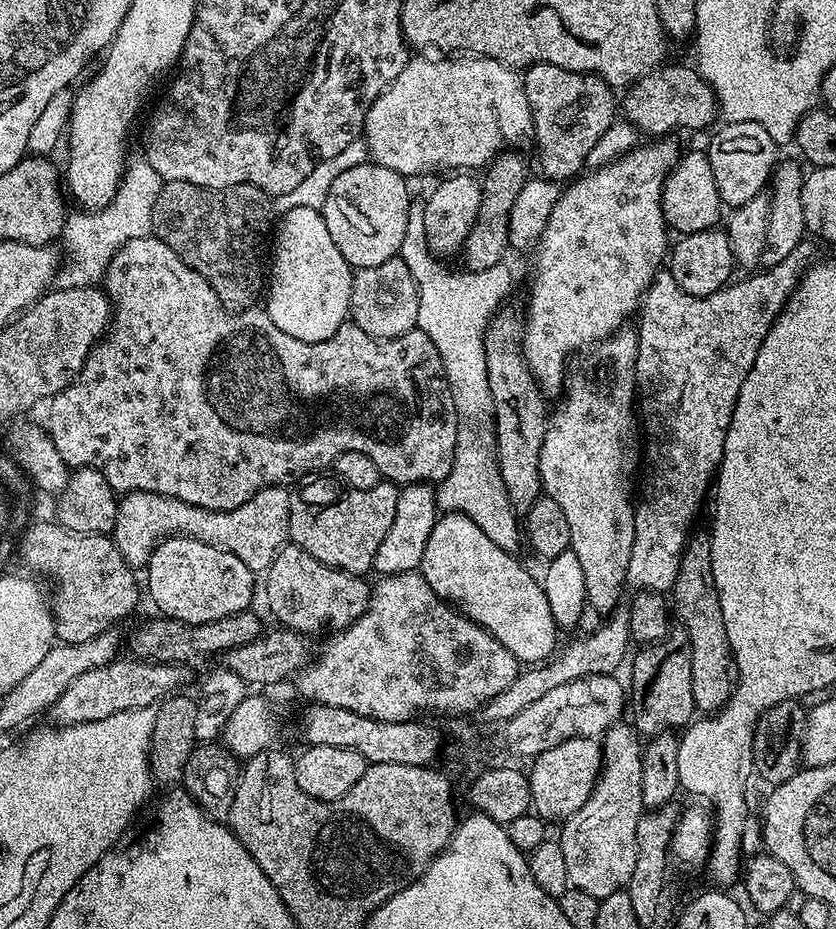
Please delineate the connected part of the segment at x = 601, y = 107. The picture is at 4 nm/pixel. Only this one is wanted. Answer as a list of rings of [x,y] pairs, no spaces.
[[[531,64],[523,69],[522,79],[532,111],[543,179],[568,182],[579,177],[585,171],[588,155],[607,134],[612,119],[618,116],[618,100],[612,97],[613,89],[593,72],[571,72],[549,64]]]

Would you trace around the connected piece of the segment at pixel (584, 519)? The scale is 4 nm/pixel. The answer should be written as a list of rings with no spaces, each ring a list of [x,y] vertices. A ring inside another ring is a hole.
[[[625,326],[613,336],[608,337],[601,344],[594,344],[591,348],[581,351],[569,363],[566,373],[566,387],[562,393],[561,402],[551,413],[548,429],[542,442],[540,455],[540,487],[543,495],[554,498],[562,510],[566,522],[570,526],[570,551],[578,558],[582,565],[582,575],[586,578],[586,598],[591,611],[611,614],[621,607],[620,595],[626,592],[628,582],[628,567],[630,566],[630,550],[634,550],[634,477],[638,472],[638,397],[636,394],[636,359],[638,358],[638,342],[640,337],[637,329]]]

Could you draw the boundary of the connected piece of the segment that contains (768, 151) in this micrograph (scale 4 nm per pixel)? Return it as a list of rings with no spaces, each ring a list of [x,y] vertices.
[[[725,123],[720,136],[706,145],[710,171],[714,173],[714,183],[718,186],[721,205],[729,209],[741,208],[750,198],[761,195],[760,184],[767,185],[772,179],[772,170],[778,163],[778,146],[769,136],[743,136],[739,125]]]

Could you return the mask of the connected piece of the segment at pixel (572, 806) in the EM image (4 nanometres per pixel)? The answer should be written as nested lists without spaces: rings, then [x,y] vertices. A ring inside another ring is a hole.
[[[570,738],[531,761],[528,772],[532,808],[545,822],[563,822],[573,816],[590,798],[602,771],[602,744],[596,738]]]

